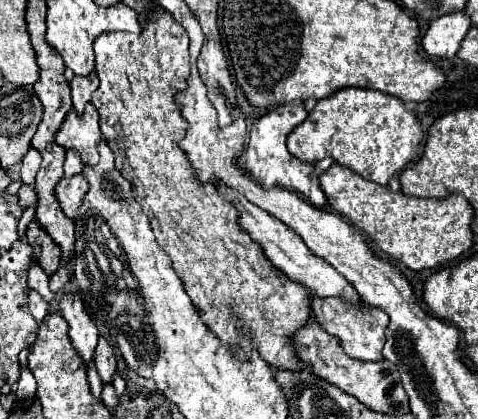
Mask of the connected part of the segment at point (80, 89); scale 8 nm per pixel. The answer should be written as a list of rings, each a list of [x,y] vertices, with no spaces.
[[[97,75],[73,77],[73,81],[71,81],[71,101],[73,101],[73,109],[77,111],[77,115],[81,115],[85,111],[85,105],[91,101],[91,95],[97,87],[99,87]]]

